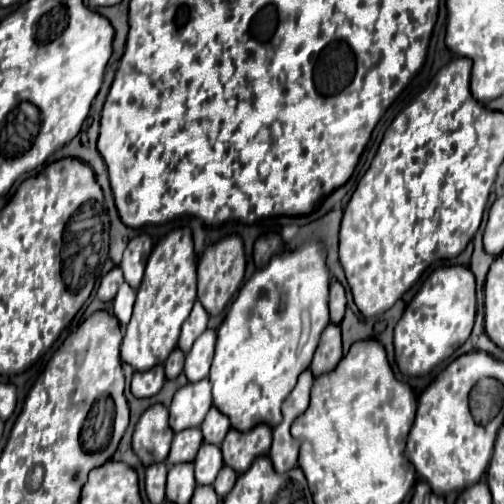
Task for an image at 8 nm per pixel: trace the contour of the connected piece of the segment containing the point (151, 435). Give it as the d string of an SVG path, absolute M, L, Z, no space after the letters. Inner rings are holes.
M156 403L150 409L146 409L144 415L140 417L134 429L132 447L140 461L144 463L144 467L150 467L154 463L166 461L172 437L174 431L168 425L168 409Z

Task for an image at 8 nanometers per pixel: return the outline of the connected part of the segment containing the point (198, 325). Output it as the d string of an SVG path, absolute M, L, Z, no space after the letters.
M196 301L190 317L182 325L182 335L180 335L180 341L178 341L178 349L182 349L184 353L188 353L192 349L194 341L206 331L206 325L208 325L208 313L200 305L200 301Z

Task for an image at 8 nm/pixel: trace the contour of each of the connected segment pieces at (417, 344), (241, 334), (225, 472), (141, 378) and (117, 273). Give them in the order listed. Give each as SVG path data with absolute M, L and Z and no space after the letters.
M464 265L438 267L406 307L394 329L396 363L408 377L428 375L442 361L464 345L472 333L476 317L476 283L474 275Z
M308 241L298 249L286 250L282 255L274 256L264 269L256 271L240 289L238 297L226 313L224 323L218 329L216 355L210 369L214 407L230 419L230 425L236 431L246 433L260 423L276 427L282 421L280 405L294 389L298 375L310 367L312 355L320 341L320 333L330 323L328 289L330 273L326 265L326 247L320 241Z
M222 467L222 471L218 473L218 479L214 481L214 489L216 489L216 493L220 495L220 497L226 497L226 493L234 487L234 483L236 483L236 471L234 469L230 469L230 467Z
M156 365L150 371L142 371L142 373L136 371L132 377L132 395L138 399L152 397L162 389L164 381L166 381L166 377L164 377L162 365Z
M114 267L112 271L108 271L104 277L102 277L102 283L98 287L98 299L100 301L112 301L118 287L124 283L124 277L122 277L122 269L120 267Z

